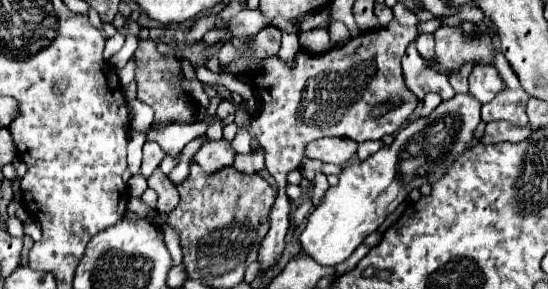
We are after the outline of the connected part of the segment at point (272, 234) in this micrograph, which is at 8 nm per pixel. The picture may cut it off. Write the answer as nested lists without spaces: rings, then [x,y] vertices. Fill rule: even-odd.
[[[392,21],[376,31],[352,37],[348,43],[322,53],[310,55],[298,51],[294,63],[286,63],[276,55],[266,55],[262,59],[254,57],[250,49],[248,55],[236,57],[230,65],[220,65],[214,53],[206,59],[206,69],[212,73],[248,75],[258,89],[258,115],[252,117],[252,133],[266,149],[268,173],[278,183],[278,197],[270,213],[270,231],[262,241],[260,261],[262,267],[270,267],[284,249],[284,237],[290,227],[290,199],[286,195],[286,177],[290,171],[298,169],[304,159],[304,149],[308,143],[320,137],[348,137],[352,141],[382,139],[400,129],[400,125],[418,107],[418,97],[404,85],[400,59],[406,47],[416,39],[416,27],[404,27]],[[314,105],[314,113],[308,115],[306,107]],[[390,105],[384,115],[372,115],[374,107]]]

